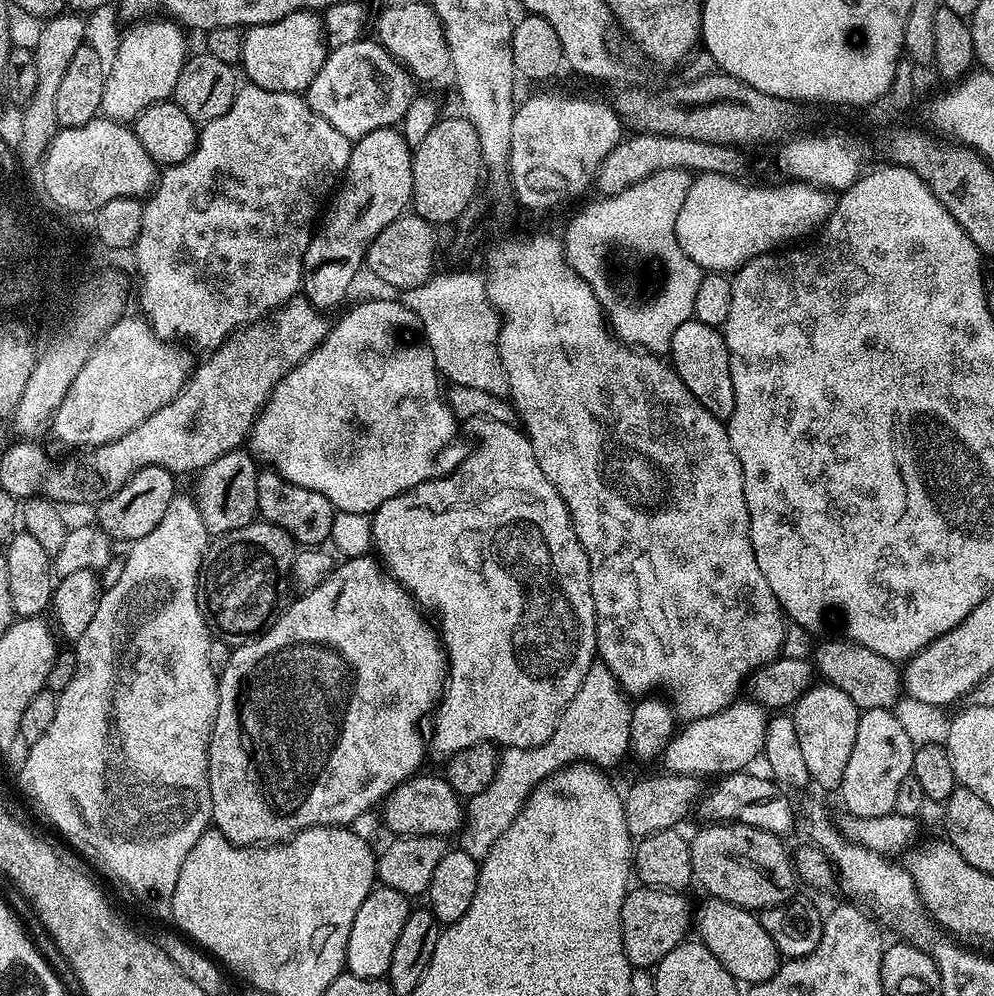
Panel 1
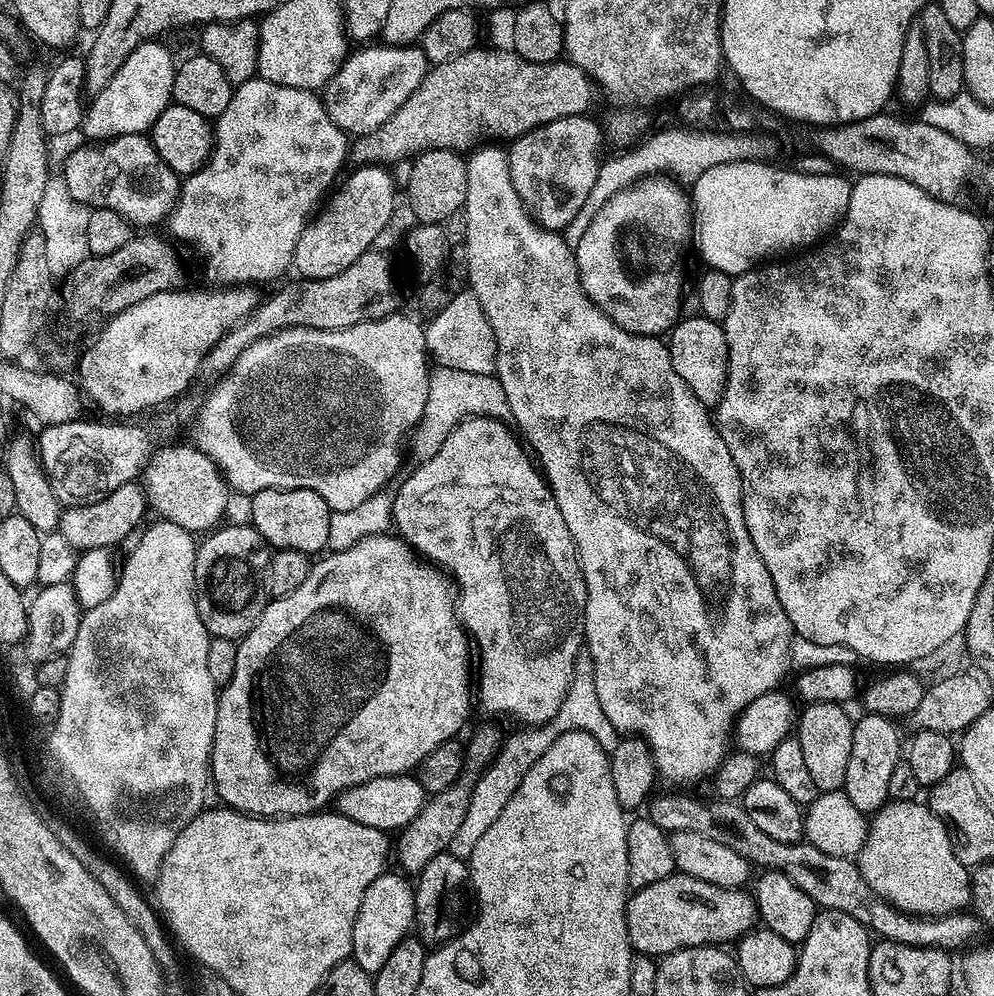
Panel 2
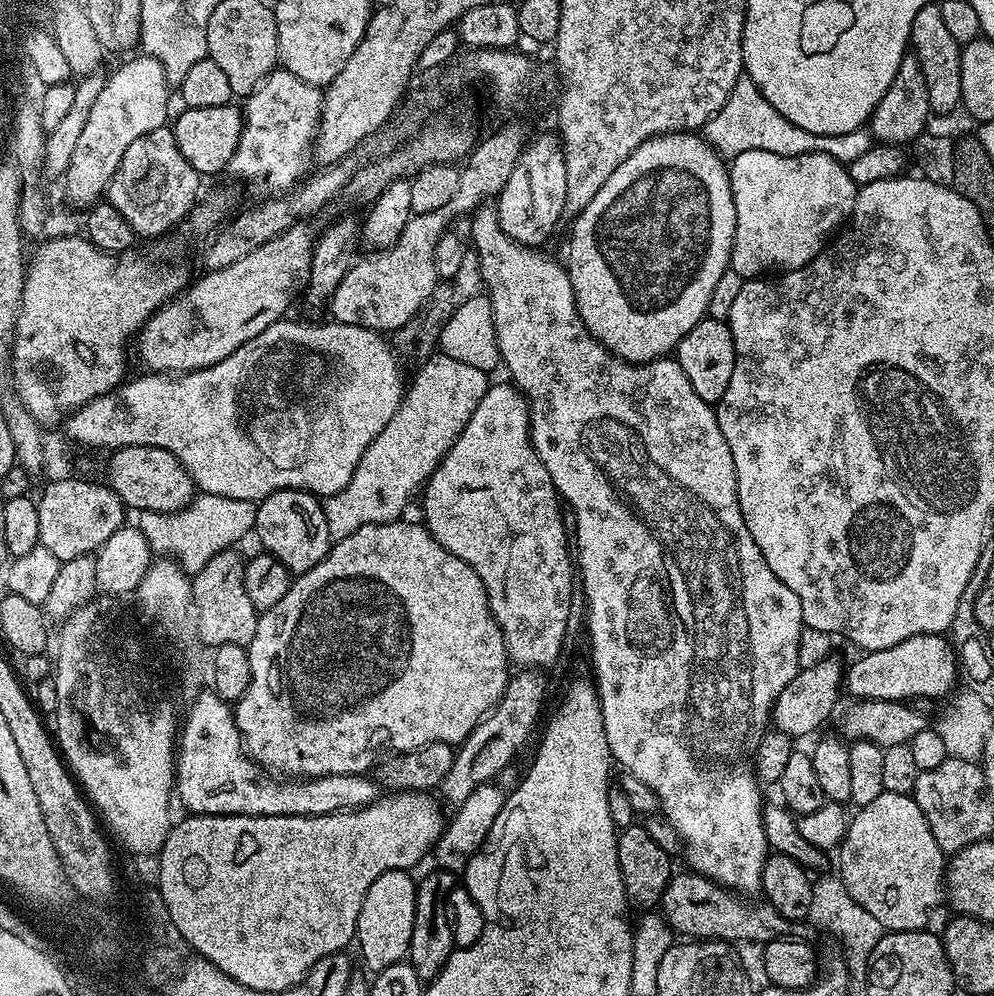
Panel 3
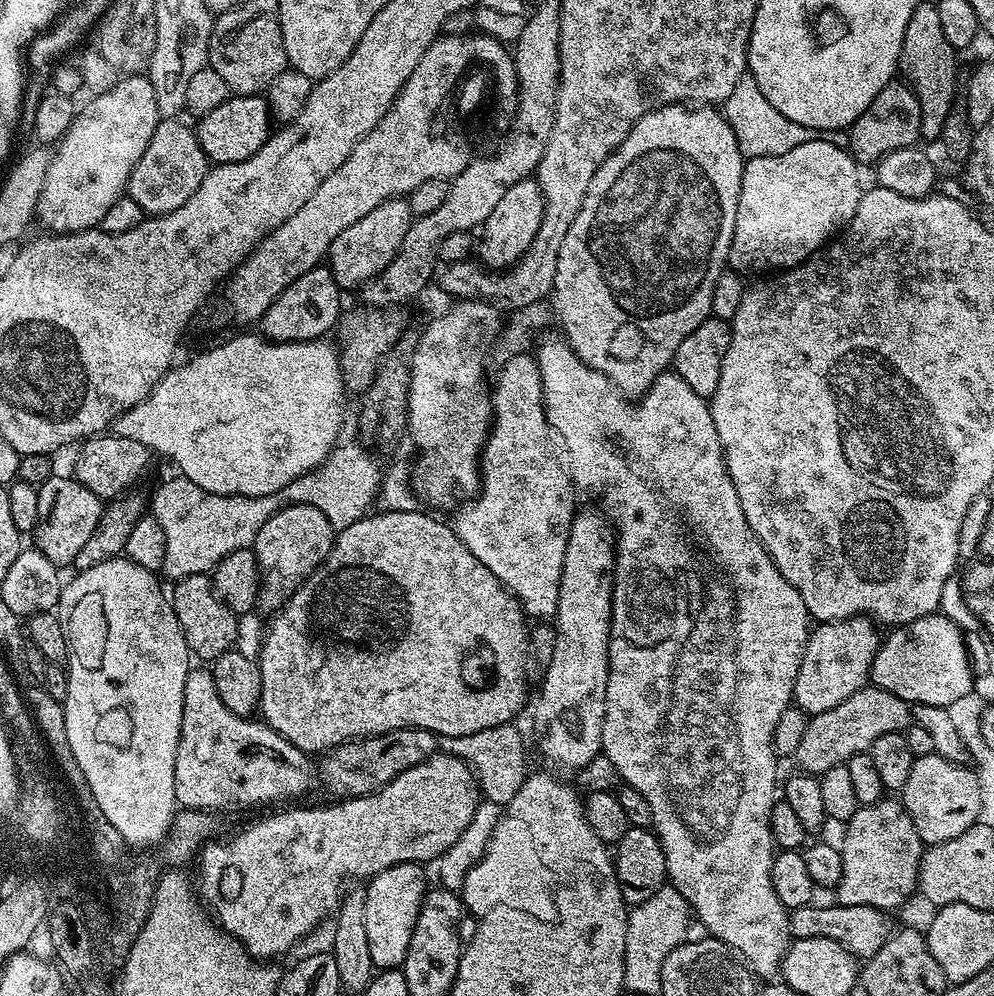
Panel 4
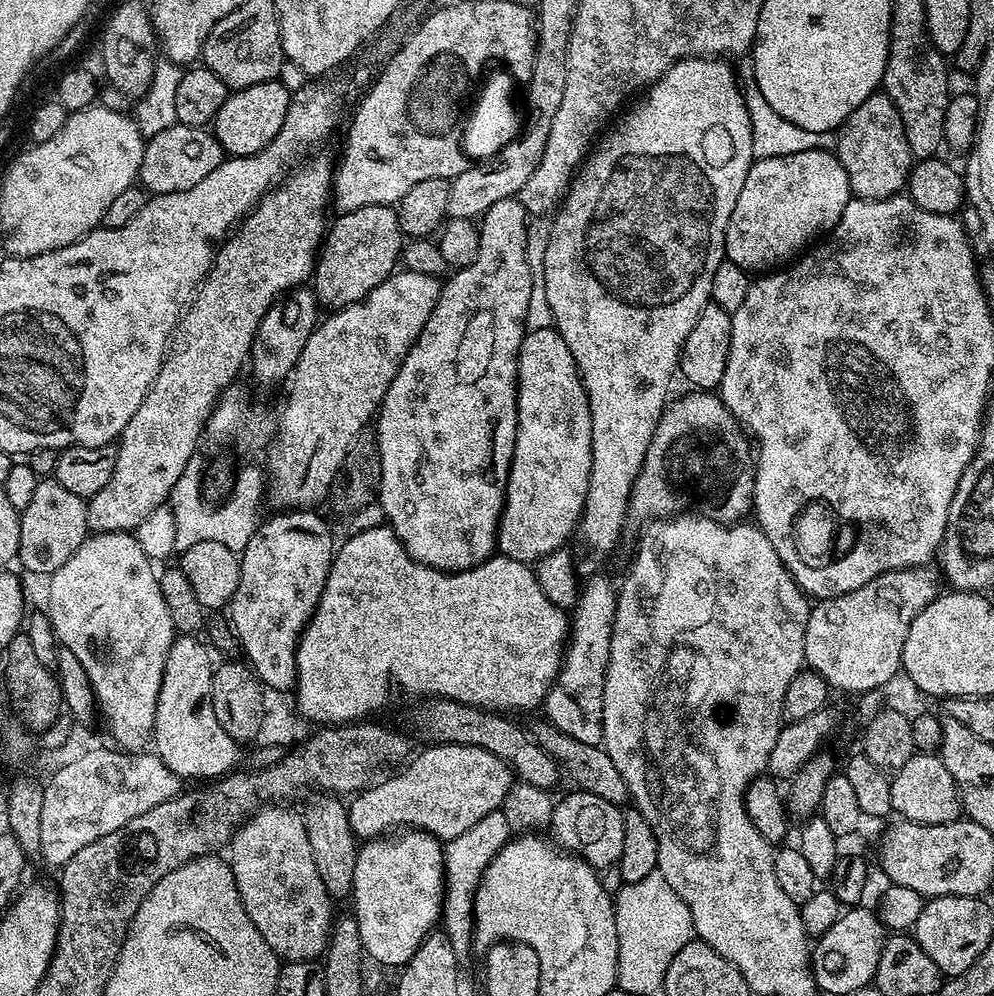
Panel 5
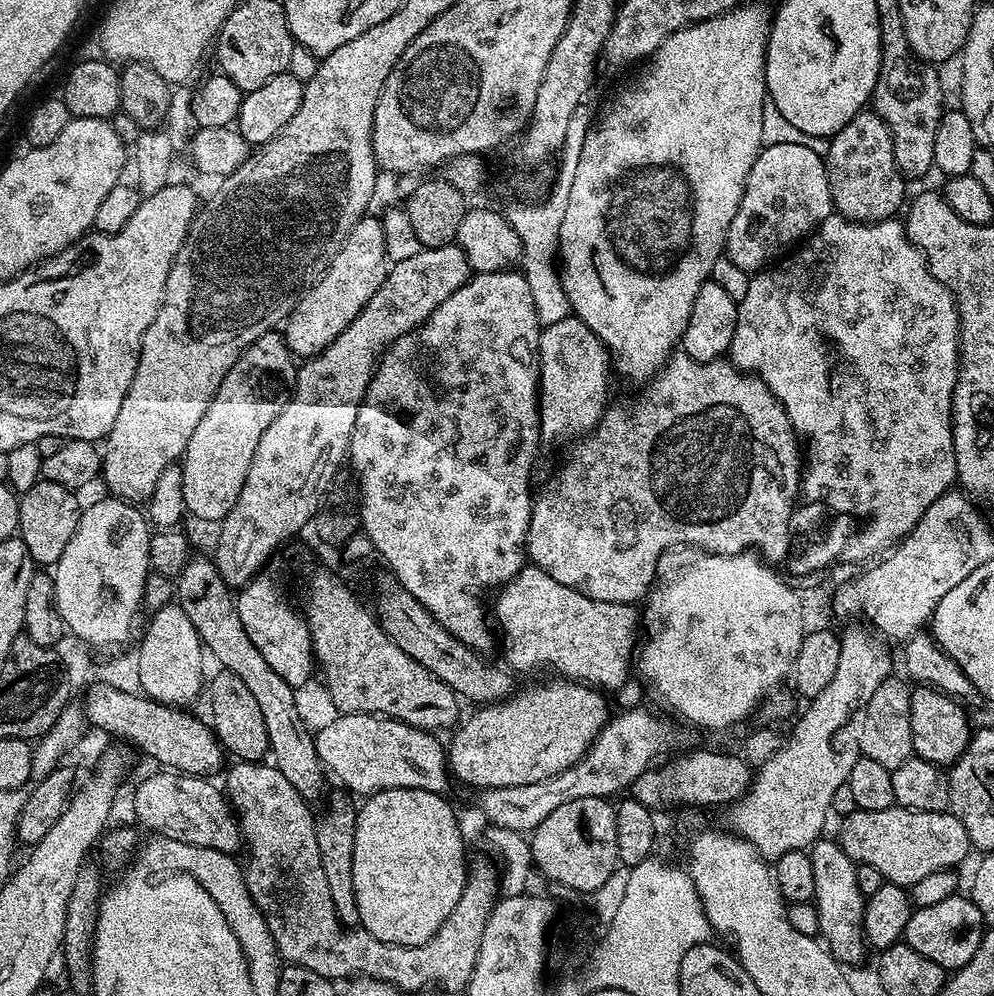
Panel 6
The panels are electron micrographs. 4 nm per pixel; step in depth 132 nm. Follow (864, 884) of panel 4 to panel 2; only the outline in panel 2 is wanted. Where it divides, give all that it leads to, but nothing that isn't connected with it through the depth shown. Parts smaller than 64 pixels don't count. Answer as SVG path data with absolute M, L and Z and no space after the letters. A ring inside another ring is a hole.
M894 800L879 808L871 817L858 867L872 895L900 912L940 917L967 909L972 902L969 869L958 862L947 826L924 802Z

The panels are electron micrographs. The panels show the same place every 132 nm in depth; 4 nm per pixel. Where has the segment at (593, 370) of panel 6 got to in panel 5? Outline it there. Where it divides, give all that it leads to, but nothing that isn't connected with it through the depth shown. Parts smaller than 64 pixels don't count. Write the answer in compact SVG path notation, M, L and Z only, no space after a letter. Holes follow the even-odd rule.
M555 327L533 328L525 335L518 360L516 401L518 430L508 485L504 491L498 548L503 555L515 560L539 562L550 553L561 551L571 536L573 539L580 515L584 513L592 469L592 418L587 390L570 346Z

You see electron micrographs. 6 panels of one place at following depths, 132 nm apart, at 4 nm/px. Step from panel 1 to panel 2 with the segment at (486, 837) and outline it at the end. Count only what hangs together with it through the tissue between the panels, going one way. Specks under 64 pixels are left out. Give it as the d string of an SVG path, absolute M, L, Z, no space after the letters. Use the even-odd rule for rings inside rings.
M581 650L576 656L576 661L572 667L572 681L566 690L566 696L558 712L544 723L529 727L527 730L520 730L517 736L509 735L504 743L500 745L500 752L492 760L484 773L478 778L474 790L470 794L470 806L466 810L466 819L462 821L462 826L458 826L458 831L451 840L448 852L454 854L454 858L467 861L468 855L478 846L478 841L482 839L482 834L490 830L490 826L502 814L506 802L518 790L522 778L526 778L526 770L542 758L542 754L549 748L562 734L567 732L589 732L599 744L606 750L610 750L622 738L621 733L616 731L615 726L606 718L606 713L602 711L602 702L598 702L598 690L594 686L594 666L592 658L587 651Z

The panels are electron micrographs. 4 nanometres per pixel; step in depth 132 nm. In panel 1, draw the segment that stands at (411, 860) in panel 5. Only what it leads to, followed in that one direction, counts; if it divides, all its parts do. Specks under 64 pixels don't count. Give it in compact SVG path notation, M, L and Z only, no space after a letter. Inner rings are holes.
M383 886L373 887L366 902L358 906L354 926L350 926L350 942L346 946L344 959L347 971L367 980L387 977L390 954L394 954L394 942L398 942L398 934L402 934L402 926L406 926L406 918L410 911L408 904L410 904L409 897L398 890Z

